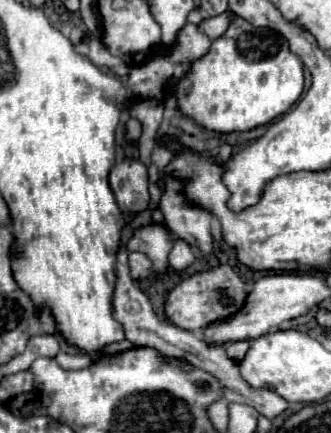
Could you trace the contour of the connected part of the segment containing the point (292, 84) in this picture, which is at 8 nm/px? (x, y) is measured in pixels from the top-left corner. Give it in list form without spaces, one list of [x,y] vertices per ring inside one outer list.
[[[234,17],[228,31],[212,41],[210,53],[198,59],[192,65],[190,75],[186,75],[176,85],[176,99],[180,111],[196,119],[202,127],[218,133],[232,133],[232,131],[250,131],[260,125],[268,125],[278,115],[286,113],[300,99],[302,91],[304,91],[302,61],[290,53],[288,41],[280,33],[268,27],[254,27],[248,21]]]

